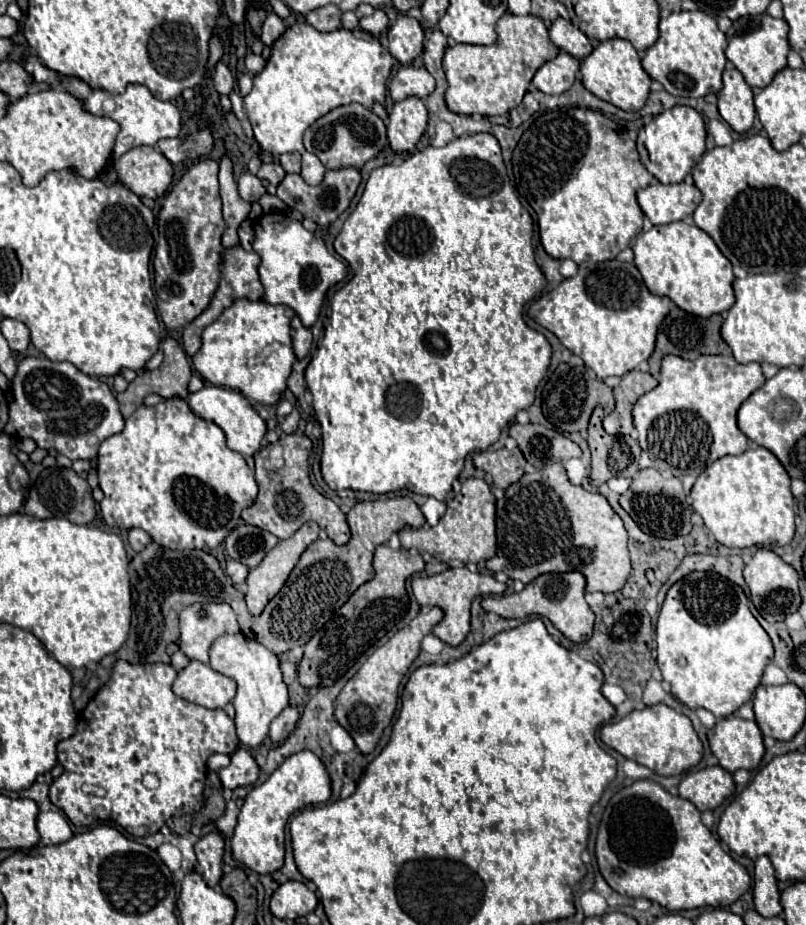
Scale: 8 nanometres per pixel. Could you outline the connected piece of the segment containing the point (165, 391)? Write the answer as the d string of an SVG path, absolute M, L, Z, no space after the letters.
M172 337L164 339L160 349L164 351L162 365L154 371L146 371L142 375L138 375L124 393L116 395L124 419L128 419L142 405L142 399L150 393L156 393L166 399L188 395L186 385L192 377L192 371L190 371L186 353Z

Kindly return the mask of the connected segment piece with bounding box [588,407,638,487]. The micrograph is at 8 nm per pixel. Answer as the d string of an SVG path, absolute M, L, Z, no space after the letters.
M596 407L588 425L588 445L592 451L590 483L594 487L600 487L612 477L628 477L638 471L636 453L622 437L604 433L602 417L604 411Z

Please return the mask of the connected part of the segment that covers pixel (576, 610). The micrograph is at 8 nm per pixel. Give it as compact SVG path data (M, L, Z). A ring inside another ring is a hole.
M578 571L570 573L546 573L536 577L532 583L528 583L520 593L512 595L500 595L500 597L484 597L482 609L486 613L496 613L502 619L520 619L528 615L542 615L552 621L552 625L570 641L582 643L588 641L594 627L594 613L584 601L584 575Z

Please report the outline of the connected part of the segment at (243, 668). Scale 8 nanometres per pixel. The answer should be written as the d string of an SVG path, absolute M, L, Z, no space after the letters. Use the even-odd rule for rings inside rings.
M242 633L238 635L228 635L220 637L212 649L210 649L210 667L238 683L236 697L232 701L236 709L236 735L240 743L248 747L256 747L266 739L268 725L272 723L274 717L280 715L280 711L288 705L288 689L282 681L282 671L278 657L264 649L258 641L252 641L244 637Z

